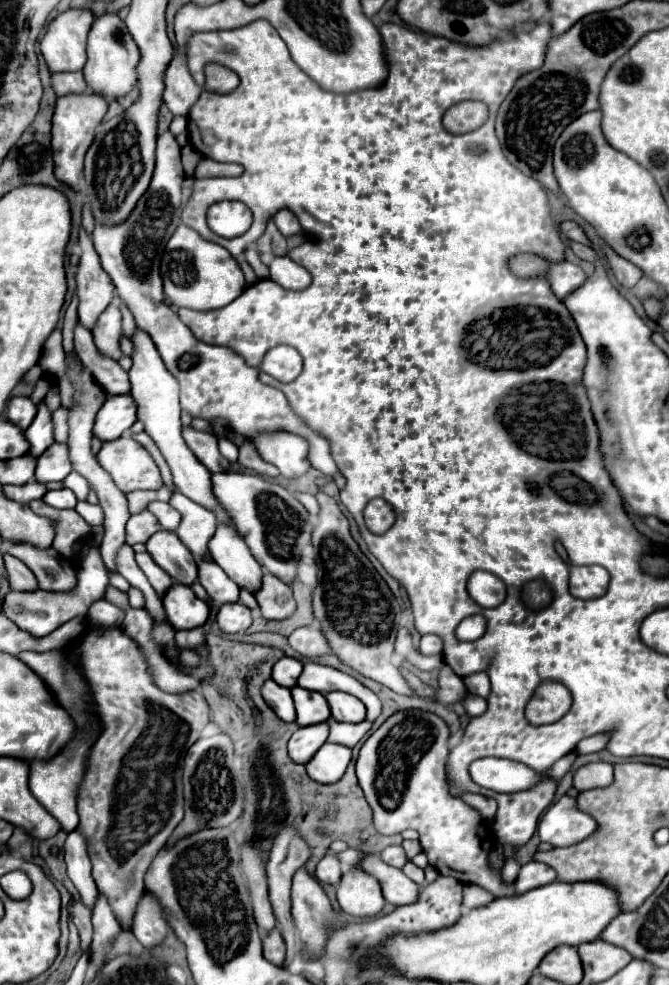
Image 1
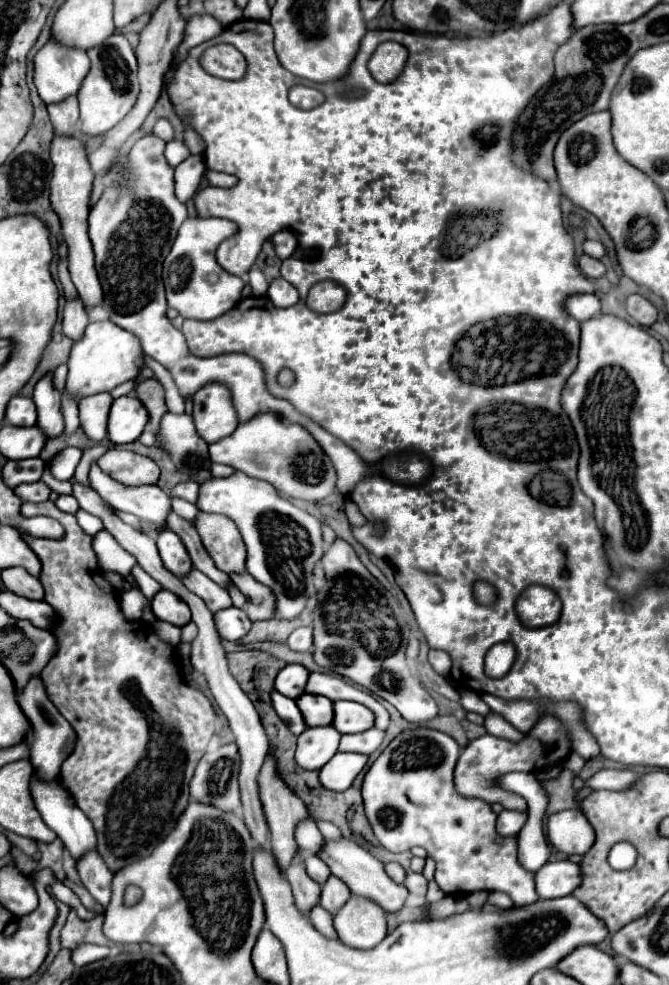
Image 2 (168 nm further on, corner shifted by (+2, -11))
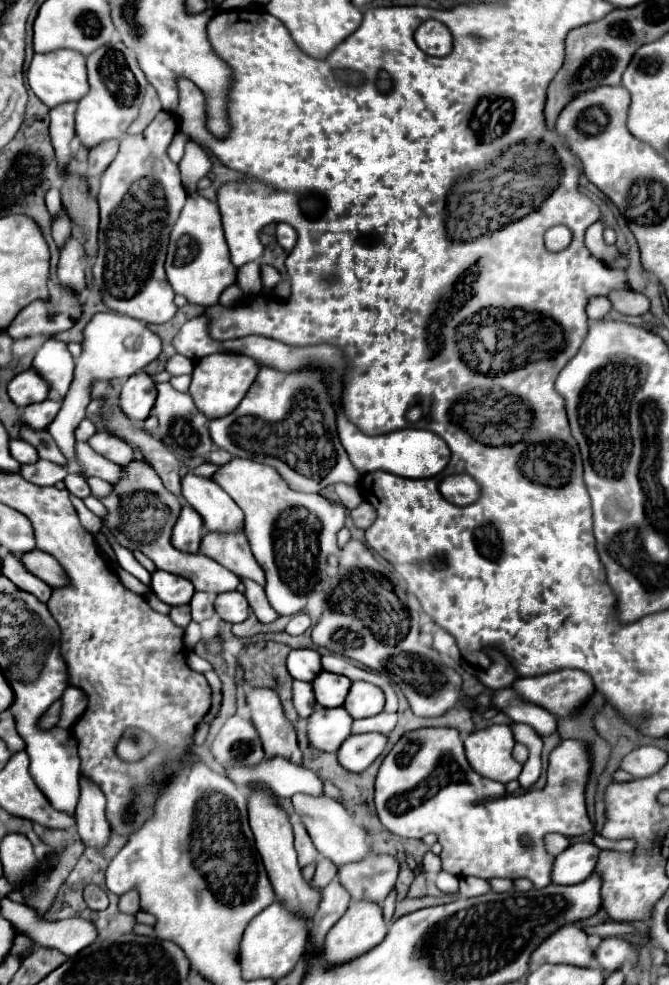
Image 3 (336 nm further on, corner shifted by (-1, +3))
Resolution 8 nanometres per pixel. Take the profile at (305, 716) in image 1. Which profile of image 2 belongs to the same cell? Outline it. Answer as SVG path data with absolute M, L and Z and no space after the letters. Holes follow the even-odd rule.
M300 695L296 699L296 705L300 707L300 713L304 715L306 727L324 727L332 723L332 701L322 695Z

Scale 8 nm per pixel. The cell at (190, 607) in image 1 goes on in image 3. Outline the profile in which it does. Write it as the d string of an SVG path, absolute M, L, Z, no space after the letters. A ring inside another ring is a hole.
M155 571L153 581L151 581L153 593L167 605L187 605L195 593L191 581L185 577L167 573L167 571Z

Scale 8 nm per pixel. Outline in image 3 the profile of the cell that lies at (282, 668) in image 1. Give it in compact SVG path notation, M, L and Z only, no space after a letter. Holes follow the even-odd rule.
M295 649L287 657L287 669L293 679L311 683L321 671L321 655L315 649Z

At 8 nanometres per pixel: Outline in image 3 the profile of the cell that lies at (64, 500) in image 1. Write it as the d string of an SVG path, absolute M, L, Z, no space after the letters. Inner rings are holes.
M79 473L67 475L67 477L65 477L65 485L67 485L69 493L73 493L73 495L77 495L77 497L81 497L81 499L85 499L87 495L91 495L91 489L89 489L89 485L87 485L87 479L85 479L83 475L79 475Z

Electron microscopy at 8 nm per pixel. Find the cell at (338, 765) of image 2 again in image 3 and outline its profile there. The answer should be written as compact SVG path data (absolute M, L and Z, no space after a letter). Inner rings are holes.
M363 733L349 735L337 751L339 763L349 771L367 769L387 747L387 735L381 733Z

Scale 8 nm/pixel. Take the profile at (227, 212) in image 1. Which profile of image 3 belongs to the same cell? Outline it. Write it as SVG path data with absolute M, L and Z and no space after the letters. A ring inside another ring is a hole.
M191 193L187 203L177 219L165 261L167 279L177 295L183 295L189 303L211 307L219 301L219 295L225 287L233 285L237 279L237 267L229 259L229 249L223 237L219 205L201 197L199 193Z

